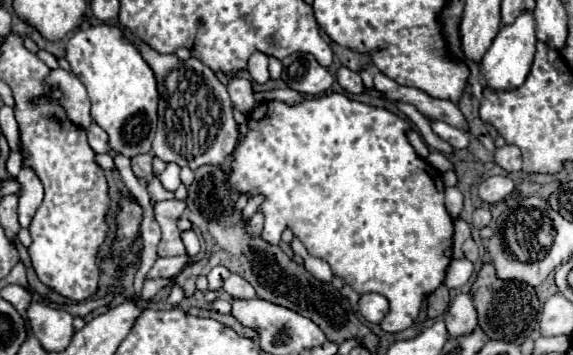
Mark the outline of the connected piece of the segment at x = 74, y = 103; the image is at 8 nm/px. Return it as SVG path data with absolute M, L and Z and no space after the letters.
M57 68L57 70L53 70L53 76L49 76L49 80L53 80L53 84L57 84L61 88L61 92L65 92L65 100L61 100L61 104L65 104L65 110L69 112L69 118L77 126L87 130L93 124L91 102L89 102L87 90L79 82L79 78L61 70L61 68Z

